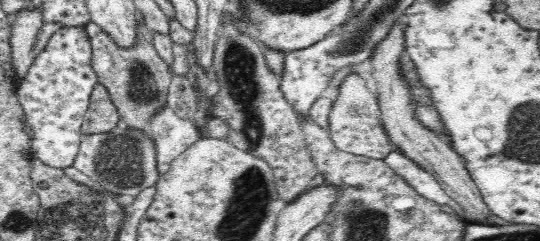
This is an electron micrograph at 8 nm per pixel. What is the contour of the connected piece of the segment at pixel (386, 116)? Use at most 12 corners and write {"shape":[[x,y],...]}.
{"shape":[[403,19],[370,58],[381,124],[471,221],[492,212],[464,160],[415,117]]}

